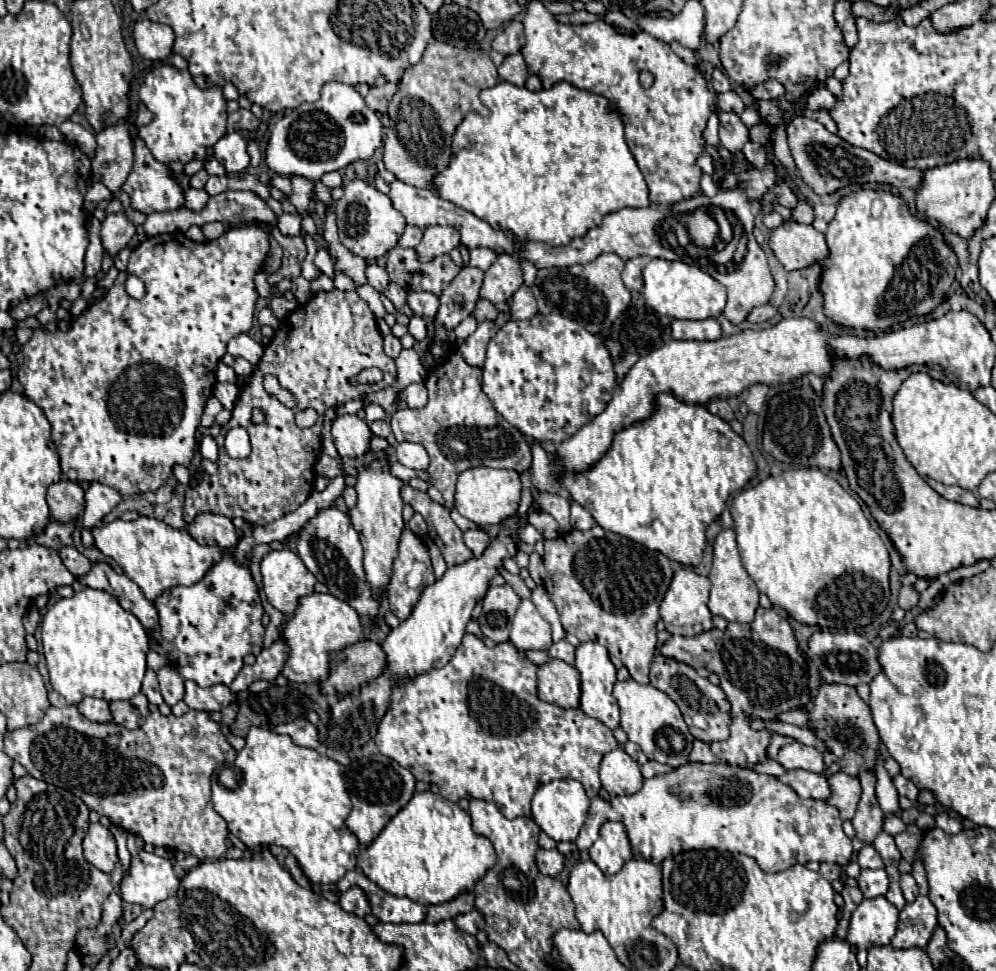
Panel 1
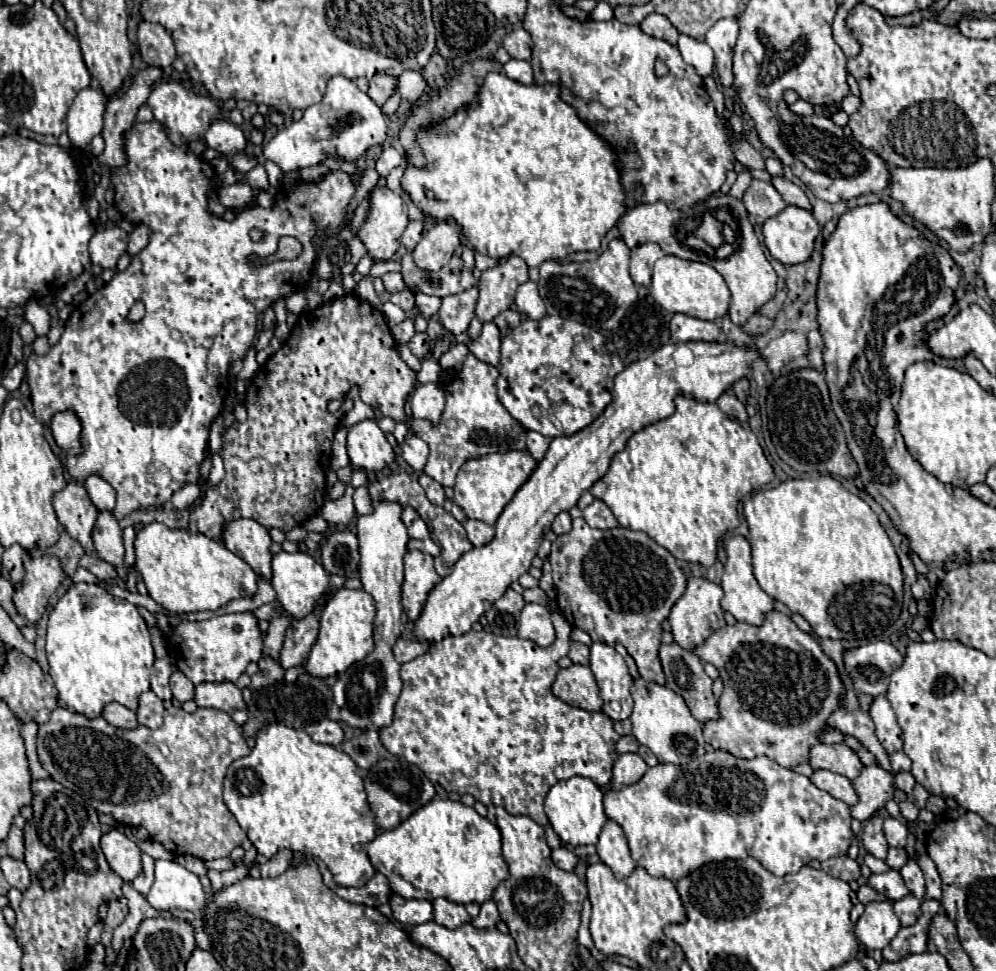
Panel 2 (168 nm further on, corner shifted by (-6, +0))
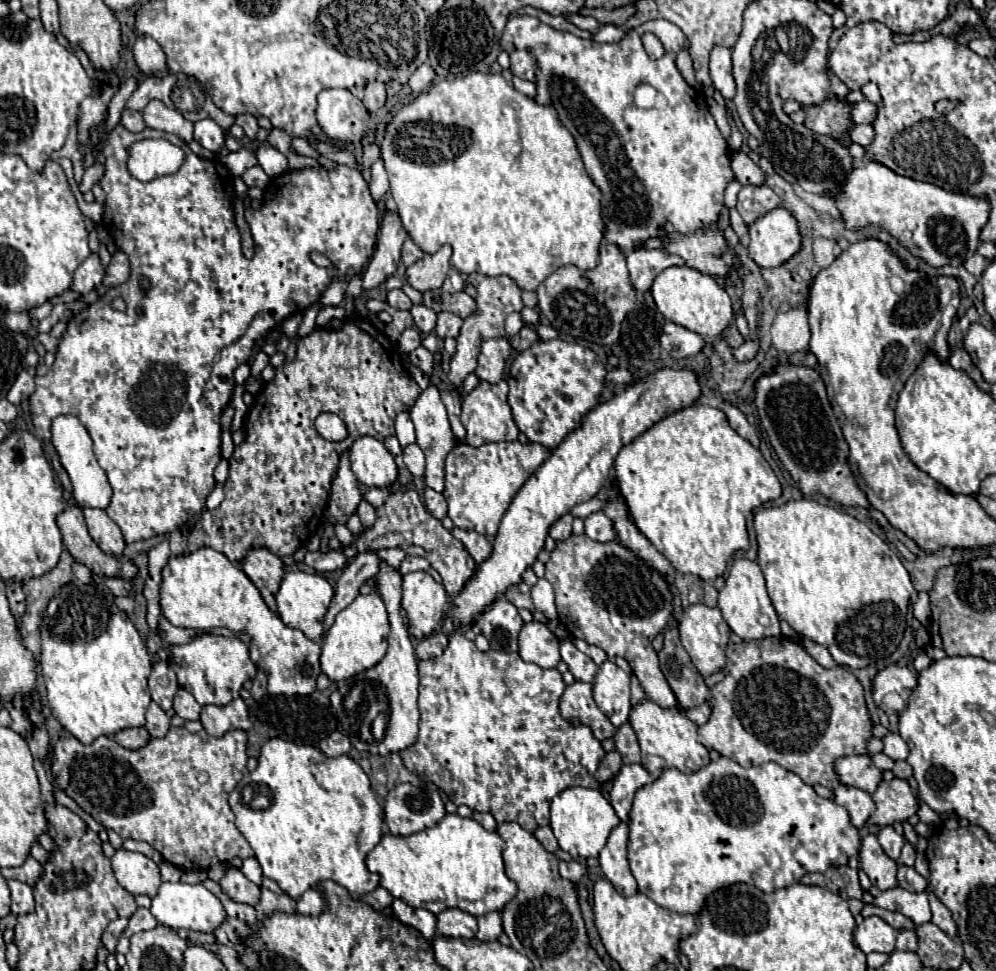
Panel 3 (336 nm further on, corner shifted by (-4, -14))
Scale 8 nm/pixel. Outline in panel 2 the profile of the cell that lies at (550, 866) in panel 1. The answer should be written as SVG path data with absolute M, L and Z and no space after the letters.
M560 846L558 850L554 850L554 852L552 852L552 860L554 860L554 864L556 864L558 868L562 868L562 870L566 870L566 872L572 872L574 866L576 866L576 862L578 862L576 854L574 854L572 850L568 850L566 846Z

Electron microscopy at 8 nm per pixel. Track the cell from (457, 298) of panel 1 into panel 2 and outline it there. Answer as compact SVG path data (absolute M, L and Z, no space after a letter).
M470 288L456 296L442 298L442 306L438 312L442 326L452 334L466 332L470 320L474 318L476 300L478 300L478 288Z

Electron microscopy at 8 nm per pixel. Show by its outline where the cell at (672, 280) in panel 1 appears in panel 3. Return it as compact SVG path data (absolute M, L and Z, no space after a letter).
M686 266L666 268L654 278L654 284L650 290L658 312L664 314L666 320L678 326L684 326L696 334L710 336L710 338L720 336L734 318L732 302L730 302L730 296L724 292L724 288L720 288L714 278L704 276Z

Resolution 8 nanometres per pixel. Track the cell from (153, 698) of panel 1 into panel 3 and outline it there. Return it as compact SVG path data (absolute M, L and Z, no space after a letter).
M156 662L156 664L154 664L154 670L152 670L150 680L148 680L148 686L150 686L152 700L154 700L164 712L168 712L168 710L172 708L172 696L174 696L174 692L178 690L176 674L174 674L174 670L170 668L168 662Z

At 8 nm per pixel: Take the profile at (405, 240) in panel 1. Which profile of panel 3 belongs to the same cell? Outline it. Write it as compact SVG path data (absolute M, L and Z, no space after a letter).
M406 238L404 246L402 246L402 262L404 262L406 266L410 266L410 264L414 264L416 260L420 260L422 256L424 256L424 252L420 250L420 246L418 246L412 238Z

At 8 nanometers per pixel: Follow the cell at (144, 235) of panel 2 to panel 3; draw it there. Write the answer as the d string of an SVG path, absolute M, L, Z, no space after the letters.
M116 252L112 256L112 262L108 266L108 276L104 278L104 284L106 286L118 286L122 282L128 280L128 274L130 274L130 258L124 254L124 252Z

